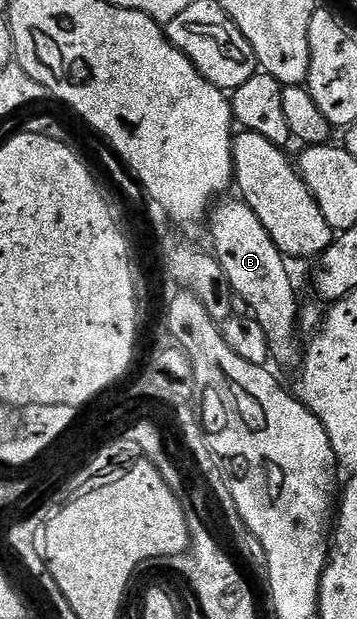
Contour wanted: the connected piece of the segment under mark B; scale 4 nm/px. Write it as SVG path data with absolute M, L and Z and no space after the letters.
M241 199L221 201L213 206L208 217L210 237L214 240L212 252L218 258L235 298L241 304L243 301L250 305L249 312L260 323L260 327L264 327L270 348L270 361L283 365L286 369L297 370L304 360L304 345L303 342L298 342L298 297L294 294L294 281L286 270L287 258L278 250L276 243L272 243L272 235L264 231L264 223L256 219L256 211L252 211L252 207L248 207Z

